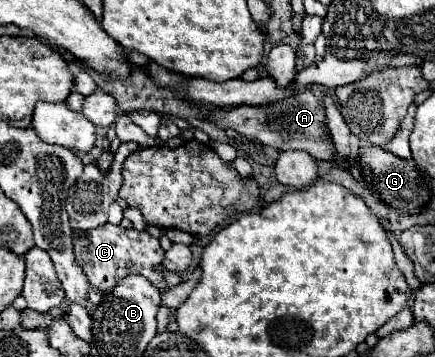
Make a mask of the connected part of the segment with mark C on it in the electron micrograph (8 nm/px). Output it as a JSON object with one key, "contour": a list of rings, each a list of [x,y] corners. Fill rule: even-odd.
{"contour":[[[105,223],[101,227],[91,229],[87,233],[87,239],[85,239],[85,233],[81,231],[81,235],[73,241],[73,253],[75,253],[75,261],[81,265],[85,277],[89,279],[91,287],[101,291],[103,295],[113,293],[113,287],[119,285],[119,281],[123,277],[129,277],[129,275],[143,275],[159,291],[167,291],[169,289],[169,285],[165,283],[163,273],[159,271],[165,251],[161,249],[159,239],[149,235],[147,231],[123,229],[119,225]]]}

